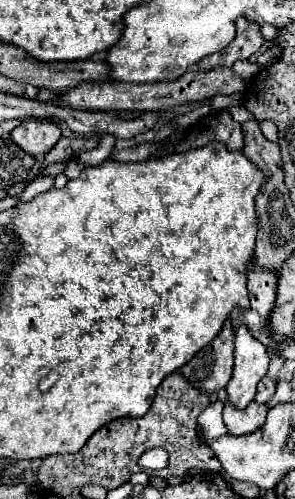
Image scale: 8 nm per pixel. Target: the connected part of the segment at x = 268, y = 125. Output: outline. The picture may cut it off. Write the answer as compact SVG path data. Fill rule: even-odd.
M269 120L260 122L260 129L263 135L271 142L278 143L278 130L276 125Z

